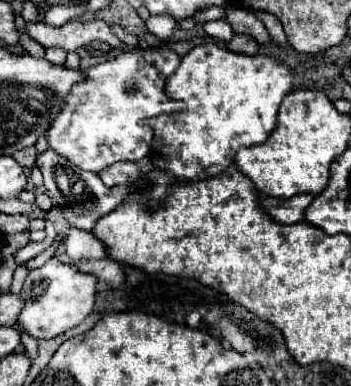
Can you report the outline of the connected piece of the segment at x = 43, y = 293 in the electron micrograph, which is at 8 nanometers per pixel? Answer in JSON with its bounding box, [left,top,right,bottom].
[18,258,98,338]

